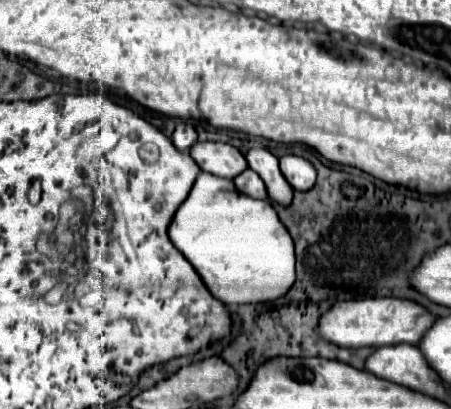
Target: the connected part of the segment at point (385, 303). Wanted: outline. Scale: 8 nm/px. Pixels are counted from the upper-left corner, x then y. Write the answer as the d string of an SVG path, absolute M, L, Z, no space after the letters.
M362 298L362 300L346 300L334 302L318 320L316 334L326 342L344 348L360 348L360 346L390 346L390 344L414 344L422 338L422 330L434 322L434 316L416 302L400 300L400 298Z

